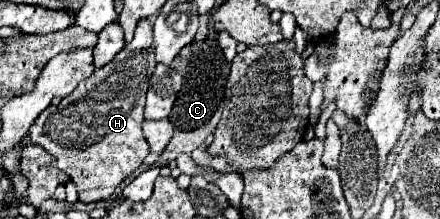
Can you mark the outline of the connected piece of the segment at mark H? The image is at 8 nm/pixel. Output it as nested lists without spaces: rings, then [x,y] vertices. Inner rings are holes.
[[[141,20],[131,44],[127,44],[109,64],[95,68],[93,76],[85,78],[61,100],[61,104],[45,108],[29,128],[25,144],[39,144],[57,158],[57,166],[77,184],[81,202],[109,198],[121,180],[133,174],[149,154],[141,122],[153,70],[153,26],[149,20]]]

